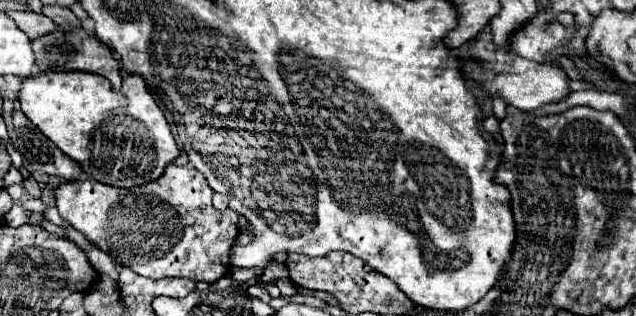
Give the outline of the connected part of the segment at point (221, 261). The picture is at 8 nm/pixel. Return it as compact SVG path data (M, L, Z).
M167 165L167 169L157 181L141 185L139 189L119 189L119 187L103 185L91 177L61 183L57 189L57 209L59 215L71 227L83 233L101 251L111 255L121 267L129 267L131 271L151 279L189 277L193 281L213 283L225 277L231 269L229 251L239 233L237 229L239 213L231 209L217 211L211 203L211 197L213 191L209 189L205 177L199 171L195 171L191 165L187 167Z

